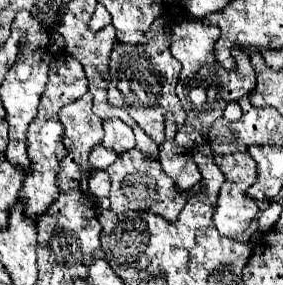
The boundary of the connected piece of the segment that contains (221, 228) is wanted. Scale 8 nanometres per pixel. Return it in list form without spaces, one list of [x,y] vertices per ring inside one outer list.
[[[232,153],[232,155],[224,155],[224,157],[214,157],[214,163],[220,167],[220,171],[226,177],[226,181],[224,181],[222,189],[220,189],[220,195],[218,195],[216,213],[214,213],[214,225],[216,225],[220,235],[236,239],[248,229],[250,221],[258,213],[256,203],[246,195],[248,187],[256,181],[256,165],[254,165],[254,159],[248,153]]]

